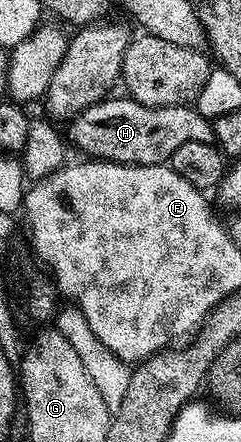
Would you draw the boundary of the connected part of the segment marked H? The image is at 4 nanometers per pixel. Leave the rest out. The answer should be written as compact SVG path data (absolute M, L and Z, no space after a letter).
M106 98L71 120L68 139L86 157L113 160L116 164L164 164L186 142L214 143L213 121L203 118L196 107L143 106L131 98Z

